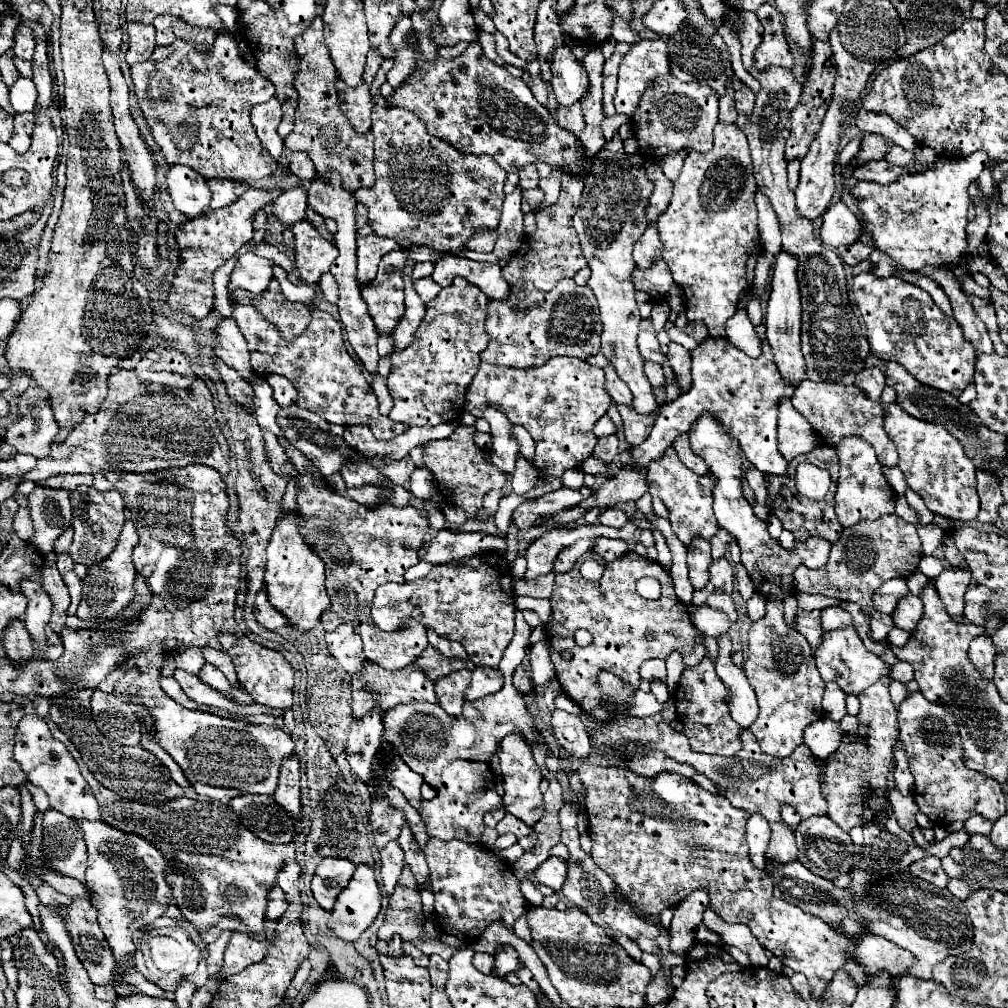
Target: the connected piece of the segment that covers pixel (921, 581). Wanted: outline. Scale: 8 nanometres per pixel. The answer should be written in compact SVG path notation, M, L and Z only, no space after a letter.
M917 570L915 574L907 576L907 578L905 578L905 582L907 582L907 586L909 586L909 590L911 590L911 592L919 594L919 590L923 590L923 586L927 586L927 576L925 576L925 574L921 574L921 572Z

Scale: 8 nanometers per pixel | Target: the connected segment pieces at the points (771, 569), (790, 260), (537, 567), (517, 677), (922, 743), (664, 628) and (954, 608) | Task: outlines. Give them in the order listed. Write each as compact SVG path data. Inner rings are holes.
M701 414L689 434L689 442L691 442L691 450L693 454L701 456L707 466L711 476L715 478L715 488L713 488L713 510L715 510L715 518L719 522L721 528L729 530L739 548L741 548L741 562L749 572L751 582L755 584L755 590L767 600L767 598L787 598L789 594L795 594L795 586L793 586L793 572L799 564L805 564L809 568L821 568L827 558L829 558L829 550L831 544L823 542L823 538L809 538L807 542L797 542L795 544L795 552L787 552L779 546L777 540L773 540L767 532L767 524L761 522L759 518L755 518L751 504L743 498L741 494L741 474L743 474L743 460L741 460L741 448L739 442L735 442L735 438L731 438L727 434L727 430L719 424L719 420L711 414Z
M781 252L775 262L773 282L771 282L771 298L765 314L765 328L767 328L767 342L773 350L775 364L779 368L779 374L789 386L799 386L805 380L805 360L801 354L801 296L799 296L799 284L797 284L797 258Z
M627 522L623 528L615 530L615 528L607 528L607 526L579 526L579 528L555 528L555 530L545 530L545 534L535 540L533 544L529 544L529 548L525 550L525 558L527 558L527 572L525 572L525 580L535 580L541 574L549 574L553 570L553 562L557 558L557 554L571 546L571 542L579 540L579 538L597 538L597 536L607 536L607 538L625 538L625 540L633 540L633 546L637 542L641 542L643 546L655 546L653 536L649 532L649 538L643 530L637 532L637 526Z
M517 666L517 668L515 668L515 672L513 672L513 686L515 686L521 694L529 694L529 696L533 696L531 682L527 680L527 672L523 670L523 666Z
M921 692L909 694L899 708L899 740L905 744L907 758L911 760L909 768L915 778L913 798L919 804L919 810L933 824L947 826L955 820L967 820L975 814L995 822L1007 812L999 782L991 782L991 778L975 774L963 766L959 730L947 706L927 702Z
M587 552L579 558L577 564L569 572L555 574L555 588L549 598L551 602L551 622L545 626L545 634L549 636L549 654L551 662L555 664L557 680L583 710L591 710L601 702L601 688L597 684L599 670L607 670L619 676L623 682L639 688L639 666L649 658L667 660L671 652L681 652L685 668L693 668L699 660L705 658L705 636L691 624L691 616L687 606L675 596L673 582L669 574L645 556L637 552L627 552L623 558L617 558L605 566L601 580L589 582L579 574L579 564L583 560L597 560L595 552ZM643 576L655 576L661 582L661 598L659 600L645 600L637 594L635 584ZM579 628L585 628L593 634L593 644L581 648L575 644L573 636ZM571 650L573 660L565 662L559 652Z
M945 568L935 578L935 588L953 620L961 620L963 612L963 596L971 582L971 570L969 568Z

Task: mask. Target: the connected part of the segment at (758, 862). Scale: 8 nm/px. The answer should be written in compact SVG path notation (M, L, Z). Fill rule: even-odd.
M749 818L747 820L747 843L749 858L757 868L765 868L765 852L767 850L771 831L765 818Z

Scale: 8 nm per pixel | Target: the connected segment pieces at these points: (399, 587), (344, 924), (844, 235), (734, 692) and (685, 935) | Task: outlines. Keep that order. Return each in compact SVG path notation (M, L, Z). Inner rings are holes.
M483 552L435 566L425 578L405 584L383 584L377 588L371 614L385 632L403 630L407 620L431 628L437 636L465 646L475 666L497 668L513 638L515 596L511 590L511 564L499 552ZM509 578L509 586L507 580Z
M361 864L361 866L357 866L357 870L355 870L353 878L349 880L349 884L345 886L345 890L335 900L327 926L337 938L341 938L345 942L355 942L373 924L379 910L381 910L381 894L379 894L379 886L375 882L375 870L371 866Z
M837 202L837 204L831 204L823 214L823 226L819 236L825 246L831 246L831 248L849 246L851 242L859 240L861 224L857 216L843 202Z
M719 636L719 658L717 658L717 674L723 678L729 690L729 714L731 718L749 728L757 718L757 696L751 688L745 672L731 662L731 640L727 636Z
M699 888L693 890L679 906L673 908L673 920L669 926L671 950L679 956L687 956L687 950L695 944L695 930L703 920L705 904L709 904L709 892Z

